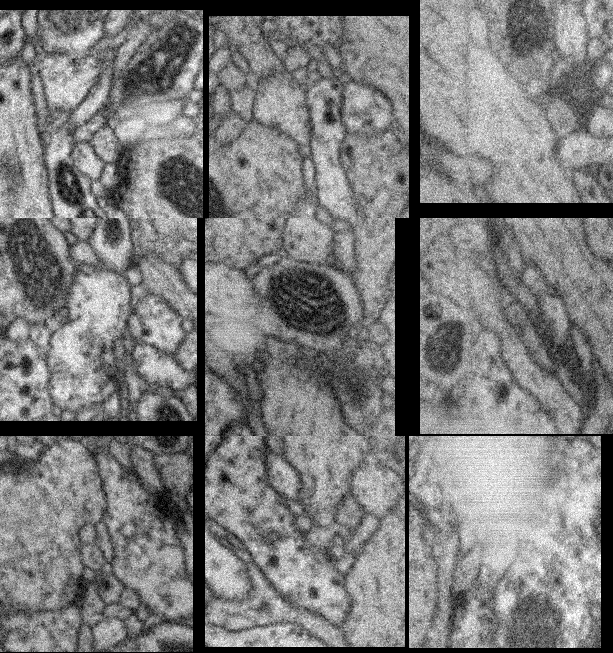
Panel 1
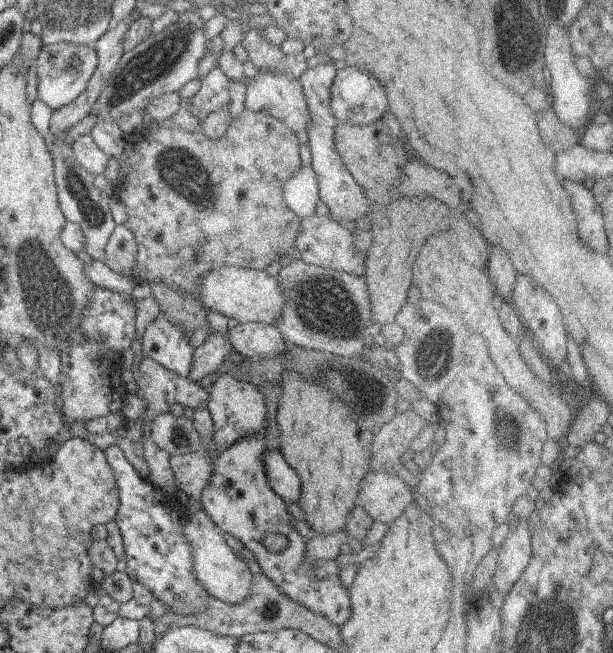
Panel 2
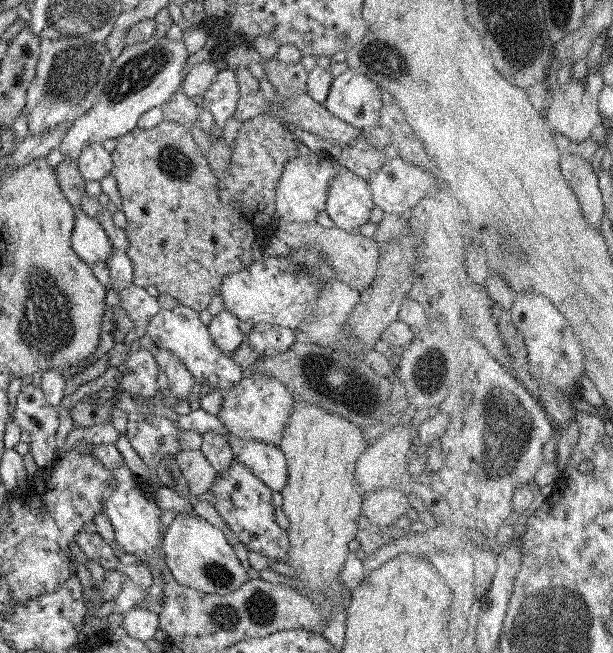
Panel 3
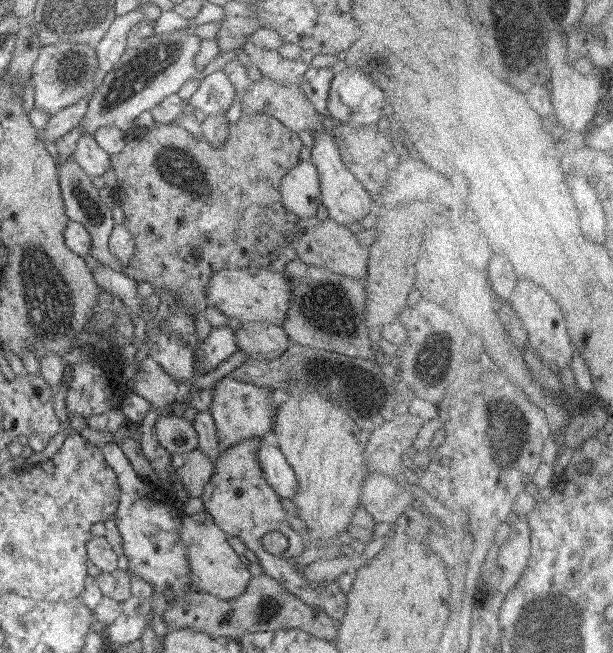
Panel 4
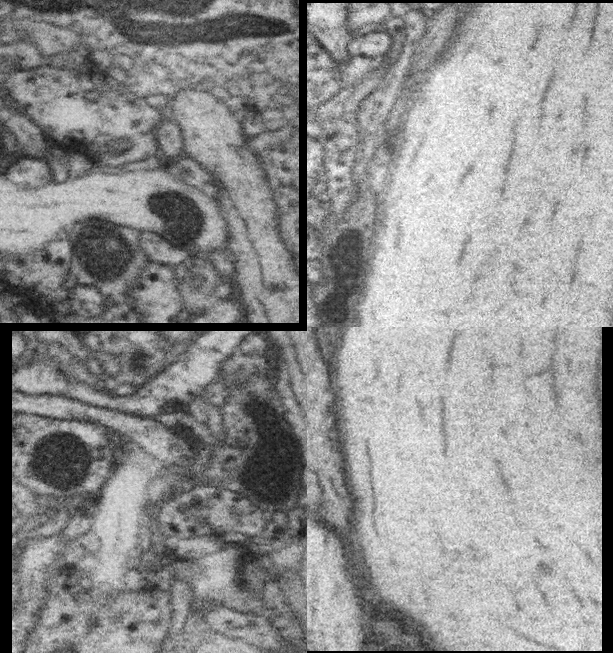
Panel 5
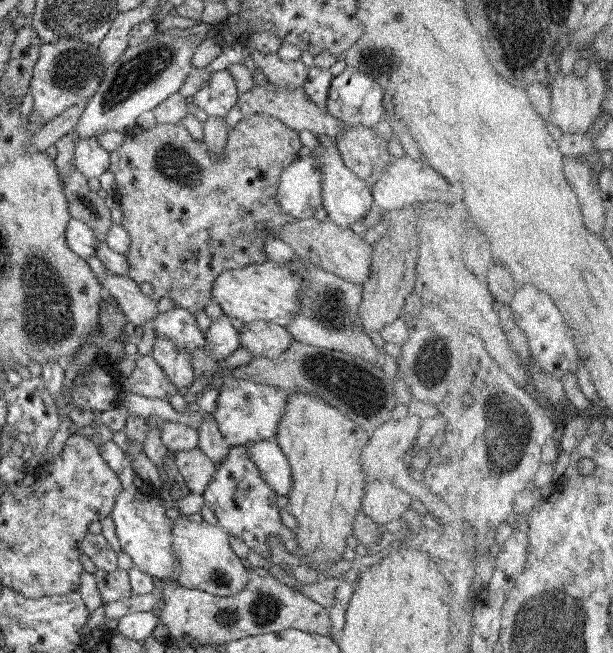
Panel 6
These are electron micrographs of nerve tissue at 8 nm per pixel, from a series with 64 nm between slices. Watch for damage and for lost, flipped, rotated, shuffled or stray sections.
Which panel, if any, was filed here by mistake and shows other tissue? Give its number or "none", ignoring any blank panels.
5

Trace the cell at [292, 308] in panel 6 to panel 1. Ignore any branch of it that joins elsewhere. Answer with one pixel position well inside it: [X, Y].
[215, 289]

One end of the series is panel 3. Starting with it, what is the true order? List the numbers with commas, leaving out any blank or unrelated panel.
3, 6, 4, 2, 1

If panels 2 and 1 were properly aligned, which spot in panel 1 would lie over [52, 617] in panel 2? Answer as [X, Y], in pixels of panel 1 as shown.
[40, 616]

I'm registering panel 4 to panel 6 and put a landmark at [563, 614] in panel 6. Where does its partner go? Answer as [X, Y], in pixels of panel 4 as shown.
[563, 614]

